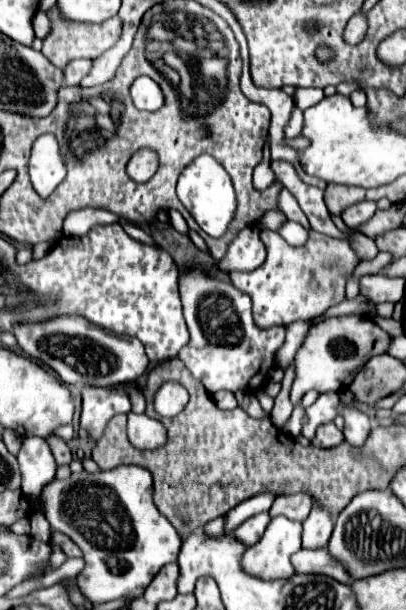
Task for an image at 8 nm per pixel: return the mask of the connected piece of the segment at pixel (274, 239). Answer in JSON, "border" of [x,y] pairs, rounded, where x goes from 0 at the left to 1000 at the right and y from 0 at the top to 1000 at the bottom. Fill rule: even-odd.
{"border":[[[643,377],[643,397],[658,407],[653,430],[618,446],[574,443],[569,462],[618,485],[623,521],[643,538],[707,534],[727,525],[771,525],[791,518],[810,502],[850,492],[855,449],[884,433],[874,413],[855,393],[830,393],[766,380],[751,403],[712,403],[682,380]],[[810,495],[810,498],[805,498]]]}

